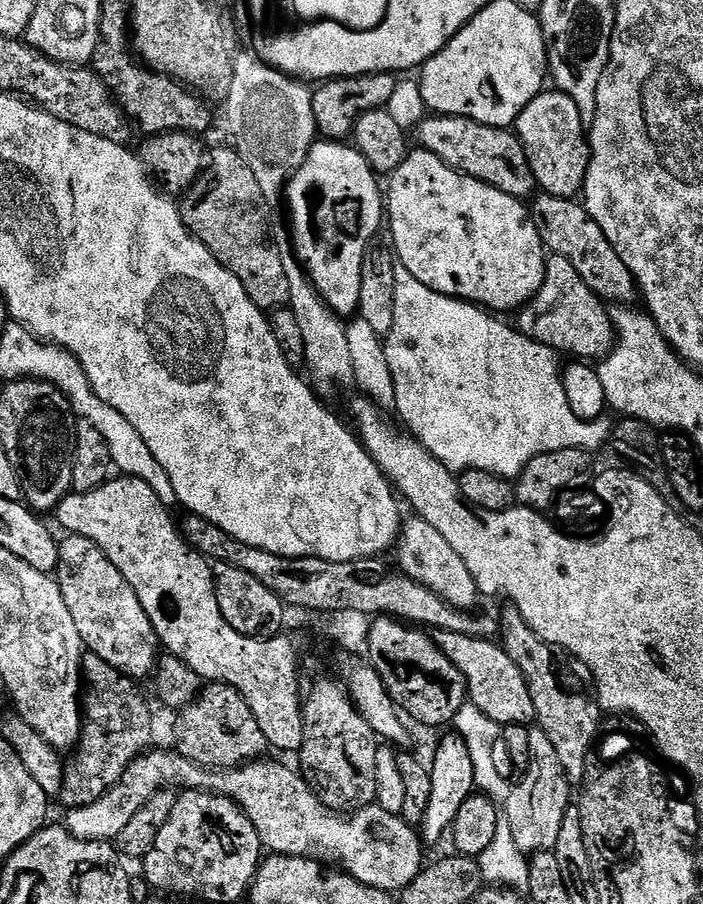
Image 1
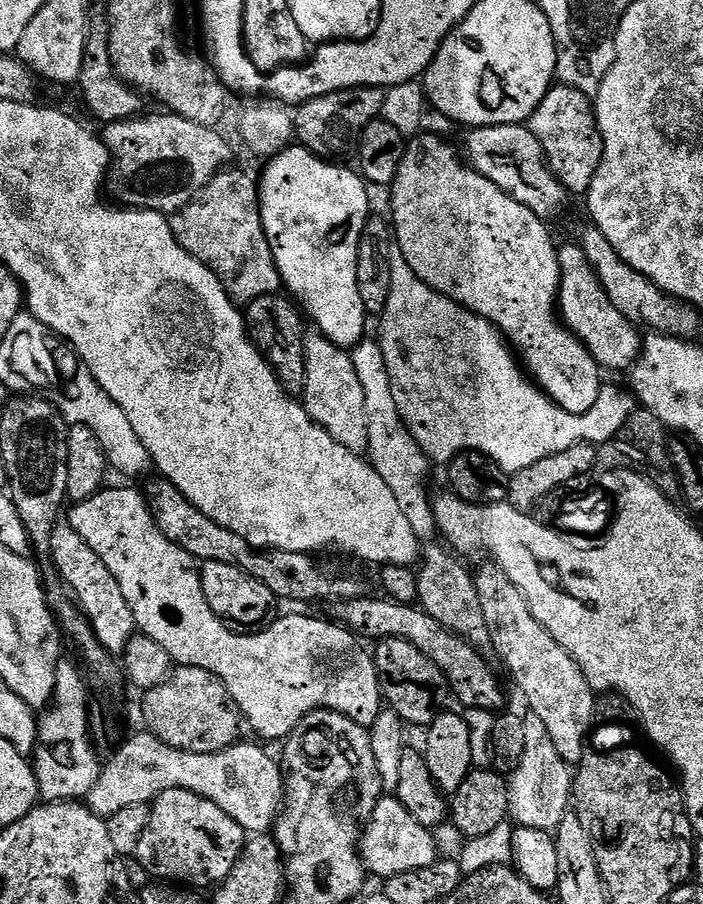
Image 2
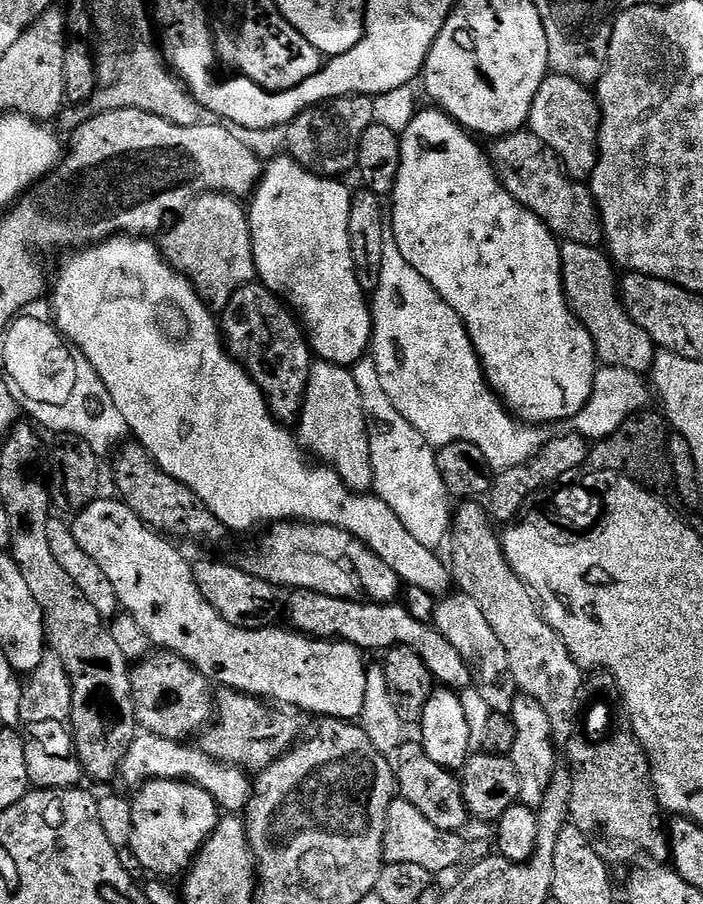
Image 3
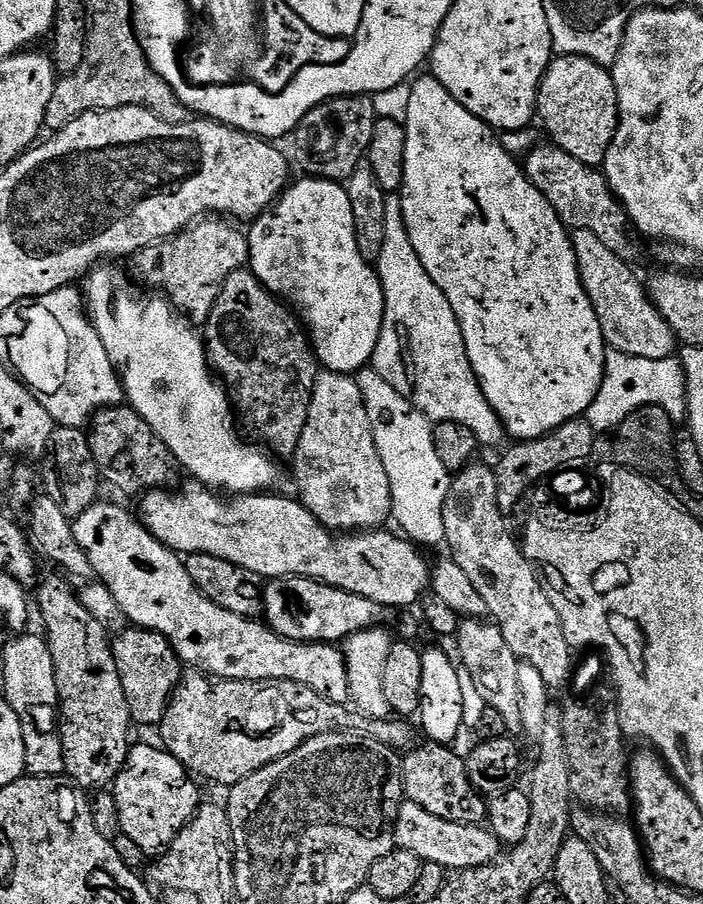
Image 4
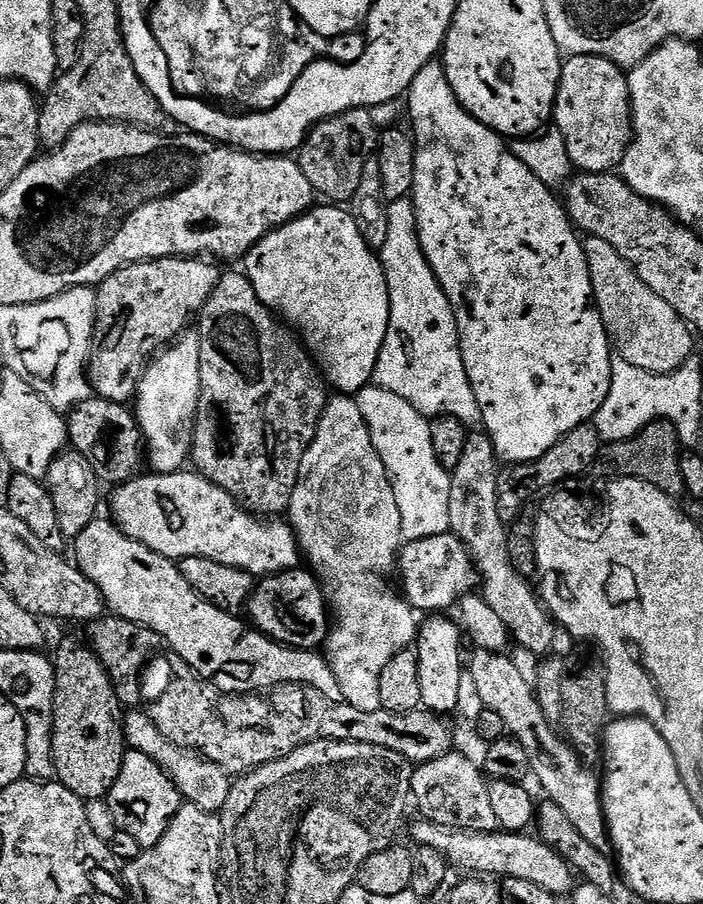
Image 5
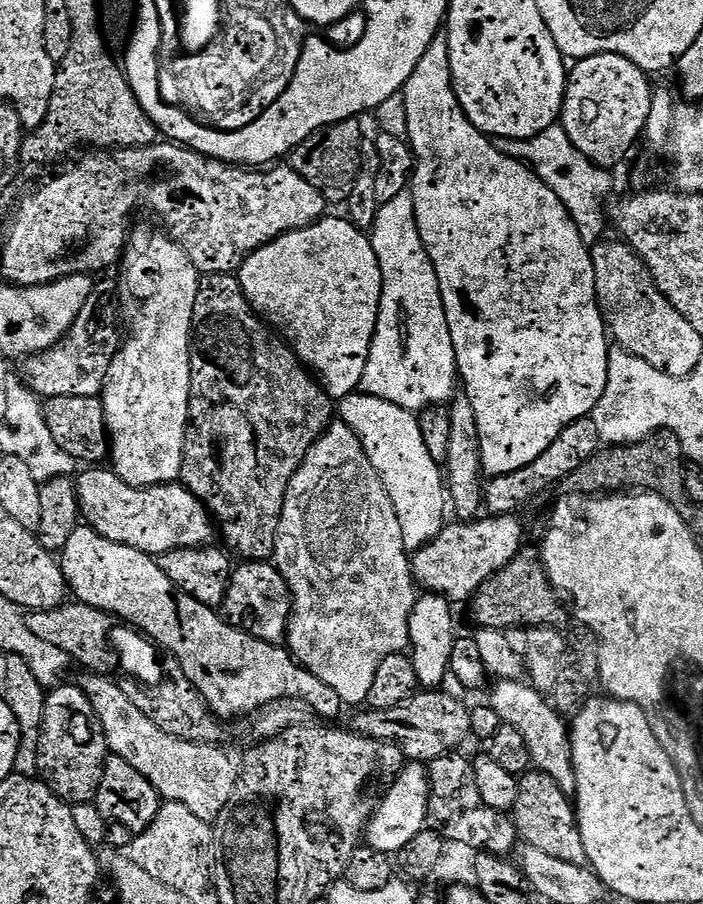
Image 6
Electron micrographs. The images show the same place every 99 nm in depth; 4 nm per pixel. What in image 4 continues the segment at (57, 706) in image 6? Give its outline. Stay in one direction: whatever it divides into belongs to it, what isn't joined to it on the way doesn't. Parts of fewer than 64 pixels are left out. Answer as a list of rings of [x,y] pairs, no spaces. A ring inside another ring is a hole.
[[[52,576],[40,588],[40,616],[44,619],[43,631],[46,633],[50,654],[54,658],[54,674],[58,682],[58,731],[64,747],[64,770],[67,779],[73,780],[69,780],[73,785],[84,790],[104,790],[107,789],[104,788],[107,784],[108,787],[115,785],[117,774],[124,769],[130,747],[128,731],[134,728],[134,721],[130,714],[130,706],[126,702],[126,690],[122,690],[118,666],[114,662],[109,633],[92,617],[90,610],[86,610],[77,589],[72,589],[67,584],[69,581],[64,580]]]

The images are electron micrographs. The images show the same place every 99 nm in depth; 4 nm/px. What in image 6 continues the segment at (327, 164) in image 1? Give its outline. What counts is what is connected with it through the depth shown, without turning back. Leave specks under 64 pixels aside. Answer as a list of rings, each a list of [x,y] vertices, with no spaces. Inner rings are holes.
[[[330,216],[317,220],[308,228],[299,228],[297,232],[271,240],[240,265],[238,275],[247,303],[273,329],[282,333],[300,363],[311,369],[320,387],[333,401],[339,402],[353,395],[362,382],[376,333],[384,283],[371,239],[354,227],[351,220]]]

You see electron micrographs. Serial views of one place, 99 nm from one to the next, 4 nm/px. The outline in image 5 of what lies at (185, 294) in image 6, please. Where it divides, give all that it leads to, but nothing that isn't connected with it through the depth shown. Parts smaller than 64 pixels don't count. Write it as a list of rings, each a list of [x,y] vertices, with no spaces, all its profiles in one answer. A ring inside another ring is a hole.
[[[184,334],[171,346],[165,347],[160,357],[145,368],[136,384],[134,397],[134,419],[137,429],[146,445],[146,460],[152,463],[151,471],[179,472],[185,467],[190,456],[190,448],[184,444],[180,431],[197,419],[196,407],[201,407],[200,399],[200,337]]]

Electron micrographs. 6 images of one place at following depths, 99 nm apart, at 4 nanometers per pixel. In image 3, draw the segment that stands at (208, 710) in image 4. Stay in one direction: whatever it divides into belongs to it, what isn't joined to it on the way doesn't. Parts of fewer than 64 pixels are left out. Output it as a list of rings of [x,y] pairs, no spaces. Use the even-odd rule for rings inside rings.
[[[221,687],[214,696],[214,719],[203,729],[198,744],[206,755],[224,764],[235,764],[245,770],[268,768],[301,739],[300,731],[304,728],[304,720],[306,720],[305,713],[295,708],[269,706],[261,697],[249,696],[246,692],[236,692],[233,688]]]

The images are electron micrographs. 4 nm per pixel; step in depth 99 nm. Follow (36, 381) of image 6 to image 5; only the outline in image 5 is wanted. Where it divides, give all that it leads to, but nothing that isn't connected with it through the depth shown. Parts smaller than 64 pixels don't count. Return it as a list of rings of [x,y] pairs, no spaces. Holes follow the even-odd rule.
[[[167,256],[143,264],[127,264],[98,285],[90,383],[99,399],[127,405],[135,397],[136,384],[153,355],[152,347],[175,341],[212,297],[214,286],[222,279],[222,272],[215,266],[204,258]]]

